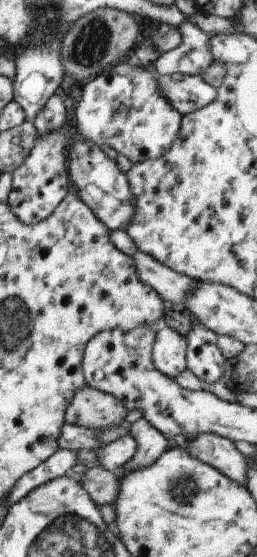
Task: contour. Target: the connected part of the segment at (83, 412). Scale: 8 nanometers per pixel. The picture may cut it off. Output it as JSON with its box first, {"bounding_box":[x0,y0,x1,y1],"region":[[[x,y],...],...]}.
{"bounding_box":[66,384,128,430],"region":[[[87,384],[78,389],[74,397],[70,399],[70,405],[66,409],[66,422],[78,425],[86,426],[90,430],[94,429],[106,429],[106,427],[112,427],[112,425],[123,425],[125,424],[126,415],[128,415],[128,409],[114,397],[98,391]]]}

